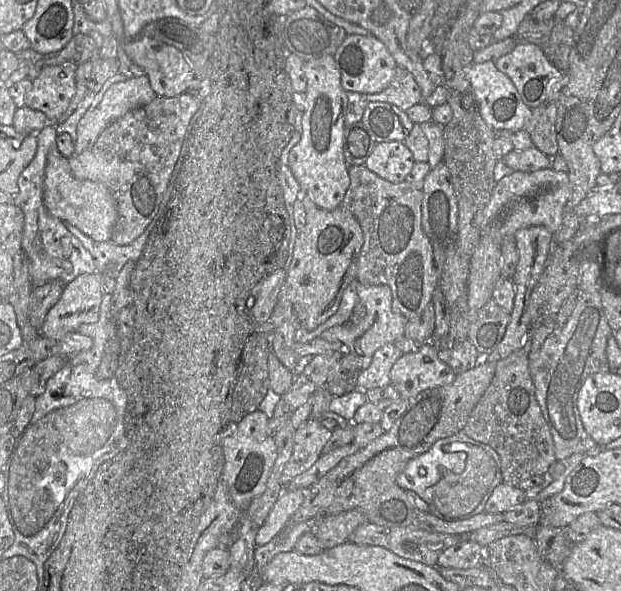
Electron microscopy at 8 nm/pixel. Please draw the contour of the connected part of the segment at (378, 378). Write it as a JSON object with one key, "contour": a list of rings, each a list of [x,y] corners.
{"contour":[[[387,343],[373,355],[370,365],[363,369],[357,380],[357,389],[366,392],[369,389],[390,384],[390,370],[402,352],[394,343]]]}

